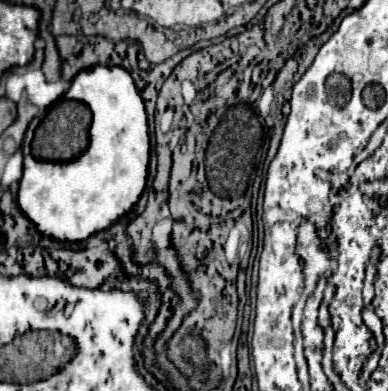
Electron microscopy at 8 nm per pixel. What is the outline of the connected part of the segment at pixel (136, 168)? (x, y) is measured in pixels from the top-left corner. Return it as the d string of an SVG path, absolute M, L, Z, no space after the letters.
M94 66L82 70L72 78L64 98L80 100L92 110L88 148L68 162L36 160L30 150L34 120L24 140L24 174L18 188L18 204L38 226L40 234L80 242L106 230L138 202L148 176L150 136L144 102L126 68Z

